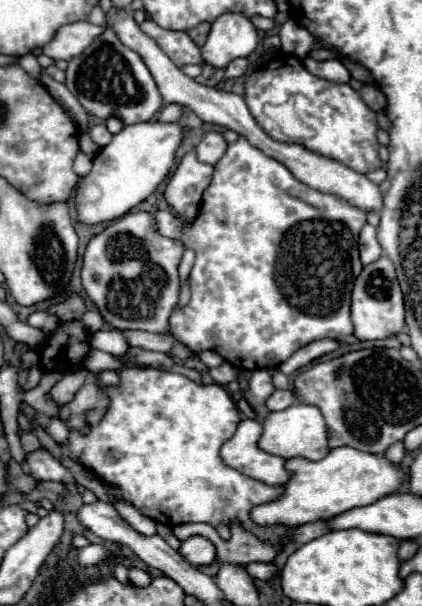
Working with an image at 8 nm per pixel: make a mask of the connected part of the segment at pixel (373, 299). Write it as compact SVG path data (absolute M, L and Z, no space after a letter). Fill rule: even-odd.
M384 255L366 265L352 289L352 323L354 337L360 341L388 339L404 331L404 295L400 291L392 261Z

